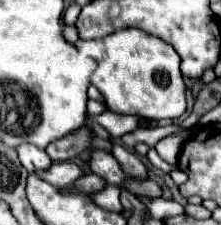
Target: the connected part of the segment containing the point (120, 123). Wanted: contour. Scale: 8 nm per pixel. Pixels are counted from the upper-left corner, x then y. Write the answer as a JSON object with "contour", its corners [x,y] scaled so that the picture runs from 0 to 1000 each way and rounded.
{"contour":[[[466,493],[448,511],[403,511],[403,529],[430,538],[430,547],[448,547],[457,564],[475,564],[475,582],[502,609],[520,609],[520,618],[538,618],[548,600],[620,573],[629,564],[629,538],[638,538],[638,520],[538,511],[538,502],[511,502],[511,493]]]}

